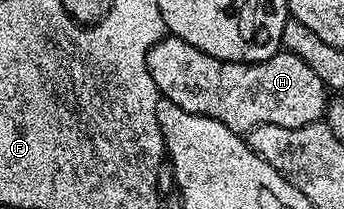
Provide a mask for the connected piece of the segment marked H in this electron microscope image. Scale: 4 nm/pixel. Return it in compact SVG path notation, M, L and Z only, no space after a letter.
M173 36L162 38L150 52L148 72L152 72L152 80L156 84L161 97L172 100L176 108L184 108L184 112L192 112L200 116L208 116L235 132L245 132L256 128L256 124L280 124L280 128L304 128L308 124L319 121L326 113L328 91L326 86L300 56L292 56L288 51L279 49L263 62L229 62L216 56L208 56L208 52L200 52L192 44Z

